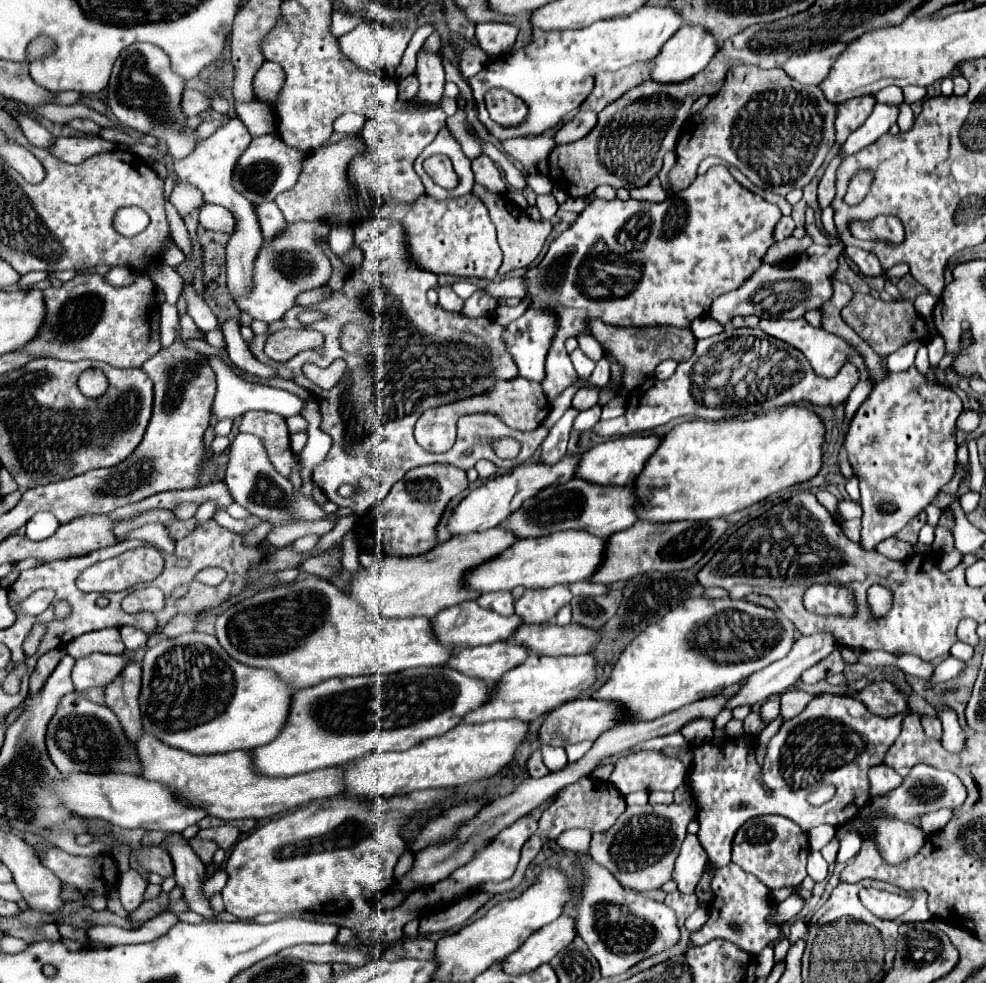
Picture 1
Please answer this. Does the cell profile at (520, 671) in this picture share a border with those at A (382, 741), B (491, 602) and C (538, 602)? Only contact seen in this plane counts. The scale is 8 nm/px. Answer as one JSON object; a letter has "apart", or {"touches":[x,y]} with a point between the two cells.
{"A":{"touches":[476,707]},"B":"apart","C":"apart"}

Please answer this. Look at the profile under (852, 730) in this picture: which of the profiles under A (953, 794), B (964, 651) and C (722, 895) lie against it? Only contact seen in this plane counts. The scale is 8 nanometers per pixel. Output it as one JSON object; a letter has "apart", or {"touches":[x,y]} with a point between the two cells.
{"A":{"touches":[864,806]},"B":"apart","C":{"touches":[723,866]}}

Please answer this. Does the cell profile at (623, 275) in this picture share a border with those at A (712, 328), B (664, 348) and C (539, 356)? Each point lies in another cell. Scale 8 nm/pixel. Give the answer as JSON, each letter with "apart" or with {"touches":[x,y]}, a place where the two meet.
{"A":{"touches":[697,317]},"B":{"touches":[634,327]},"C":{"touches":[551,338]}}

